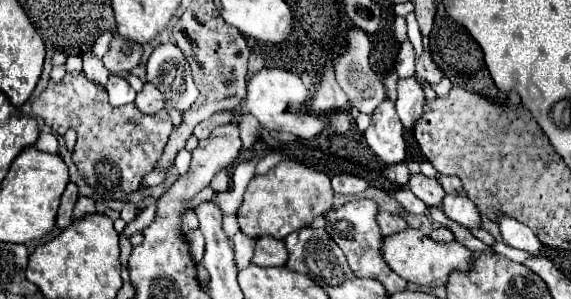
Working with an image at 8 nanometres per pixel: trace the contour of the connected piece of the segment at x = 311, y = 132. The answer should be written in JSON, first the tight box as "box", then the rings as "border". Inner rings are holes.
{"box":[244,68,326,138],"border":[[[262,68],[256,72],[252,78],[246,80],[246,98],[244,98],[244,110],[256,120],[268,128],[268,130],[280,130],[280,132],[292,132],[300,138],[312,138],[316,136],[326,122],[308,112],[306,102],[308,100],[308,90],[304,88],[302,80],[286,70],[280,68]]]}

